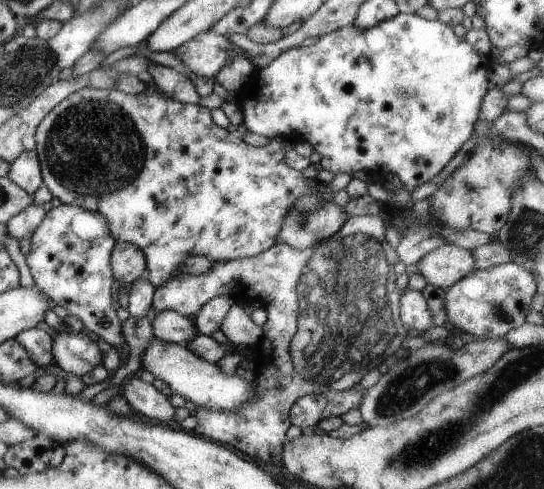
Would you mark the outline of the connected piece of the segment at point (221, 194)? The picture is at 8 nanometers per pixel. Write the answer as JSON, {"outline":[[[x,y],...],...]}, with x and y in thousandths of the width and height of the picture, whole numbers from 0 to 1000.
{"outline":[[[268,172],[268,182],[257,192],[230,192],[215,182],[180,184],[153,180],[125,194],[108,215],[103,215],[66,264],[66,299],[77,350],[77,368],[96,395],[116,417],[132,417],[173,434],[188,436],[200,454],[206,483],[219,495],[252,499],[268,526],[268,544],[274,575],[289,589],[311,575],[314,564],[324,564],[338,554],[335,534],[347,524],[377,524],[390,536],[404,532],[421,534],[439,528],[456,528],[507,499],[507,485],[522,454],[528,429],[539,413],[574,391],[564,380],[563,368],[551,350],[540,348],[522,327],[528,301],[522,299],[522,280],[494,282],[487,299],[469,301],[452,294],[441,276],[423,272],[417,264],[399,258],[388,241],[386,223],[369,213],[342,213],[327,209],[303,194],[285,188],[285,182]]]}

